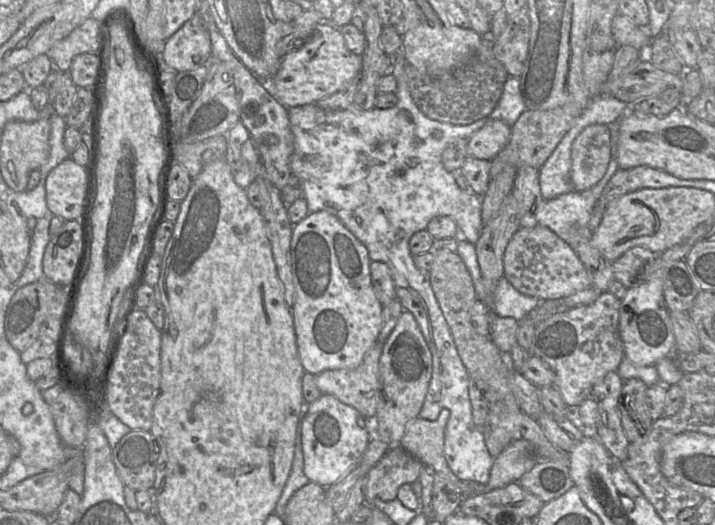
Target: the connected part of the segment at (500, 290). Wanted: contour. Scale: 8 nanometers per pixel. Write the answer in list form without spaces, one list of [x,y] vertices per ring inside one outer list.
[[[502,276],[493,292],[491,308],[500,317],[510,317],[516,321],[524,320],[527,315],[544,300],[520,293]]]

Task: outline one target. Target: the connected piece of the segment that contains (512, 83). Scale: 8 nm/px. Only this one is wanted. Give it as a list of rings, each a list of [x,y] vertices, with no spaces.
[[[509,77],[503,86],[502,95],[489,118],[504,121],[512,126],[526,111],[519,92],[518,77]]]

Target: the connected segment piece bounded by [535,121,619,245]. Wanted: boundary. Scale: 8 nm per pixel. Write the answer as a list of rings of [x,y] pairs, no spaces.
[[[619,121],[609,125],[611,129],[612,156],[608,168],[600,181],[591,189],[583,192],[570,192],[554,199],[543,201],[537,206],[535,220],[537,225],[545,226],[553,231],[567,244],[568,233],[574,224],[588,225],[602,192],[619,169],[617,162],[617,141],[619,135]]]

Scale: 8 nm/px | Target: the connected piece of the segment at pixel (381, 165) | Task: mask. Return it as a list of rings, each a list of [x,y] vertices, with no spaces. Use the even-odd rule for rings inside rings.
[[[403,51],[401,54],[390,54],[390,55],[394,56],[394,66],[391,74],[396,77],[398,83],[398,88],[395,93],[397,95],[398,102],[393,108],[389,109],[374,108],[371,110],[363,110],[353,104],[350,108],[341,111],[324,111],[320,109],[316,105],[316,103],[313,103],[289,109],[290,125],[294,135],[294,150],[290,160],[290,169],[291,173],[295,175],[300,181],[303,191],[303,198],[306,200],[309,213],[318,212],[318,211],[327,211],[335,215],[337,218],[341,220],[342,223],[345,224],[345,226],[353,233],[353,235],[360,242],[362,242],[362,244],[367,248],[368,255],[371,261],[384,262],[389,267],[395,284],[396,298],[401,302],[404,310],[412,313],[413,316],[415,317],[432,355],[432,376],[429,383],[427,395],[425,397],[422,409],[419,413],[419,418],[428,421],[433,421],[439,417],[443,409],[448,410],[449,417],[447,419],[444,429],[444,437],[445,437],[444,454],[450,470],[453,472],[453,474],[456,477],[458,477],[462,481],[475,482],[478,484],[486,485],[489,481],[490,470],[494,458],[490,455],[486,447],[482,429],[477,428],[472,419],[472,407],[469,398],[470,374],[465,368],[464,364],[462,363],[461,358],[459,357],[450,328],[443,316],[441,308],[437,302],[437,299],[431,287],[428,274],[421,272],[414,264],[414,259],[413,259],[414,256],[411,254],[409,250],[409,240],[414,233],[426,230],[427,225],[433,218],[441,216],[449,216],[456,222],[460,236],[465,241],[474,245],[479,240],[483,228],[485,226],[481,218],[482,196],[477,195],[472,191],[462,190],[457,185],[452,174],[449,171],[447,171],[444,167],[444,164],[442,162],[442,153],[449,144],[455,142],[456,140],[461,138],[470,139],[472,135],[475,134],[486,123],[488,118],[479,119],[469,125],[454,125],[450,123],[439,122],[428,118],[421,112],[421,110],[418,108],[418,106],[416,105],[416,103],[414,102],[411,96],[405,72],[406,63],[408,62],[403,54]]]

